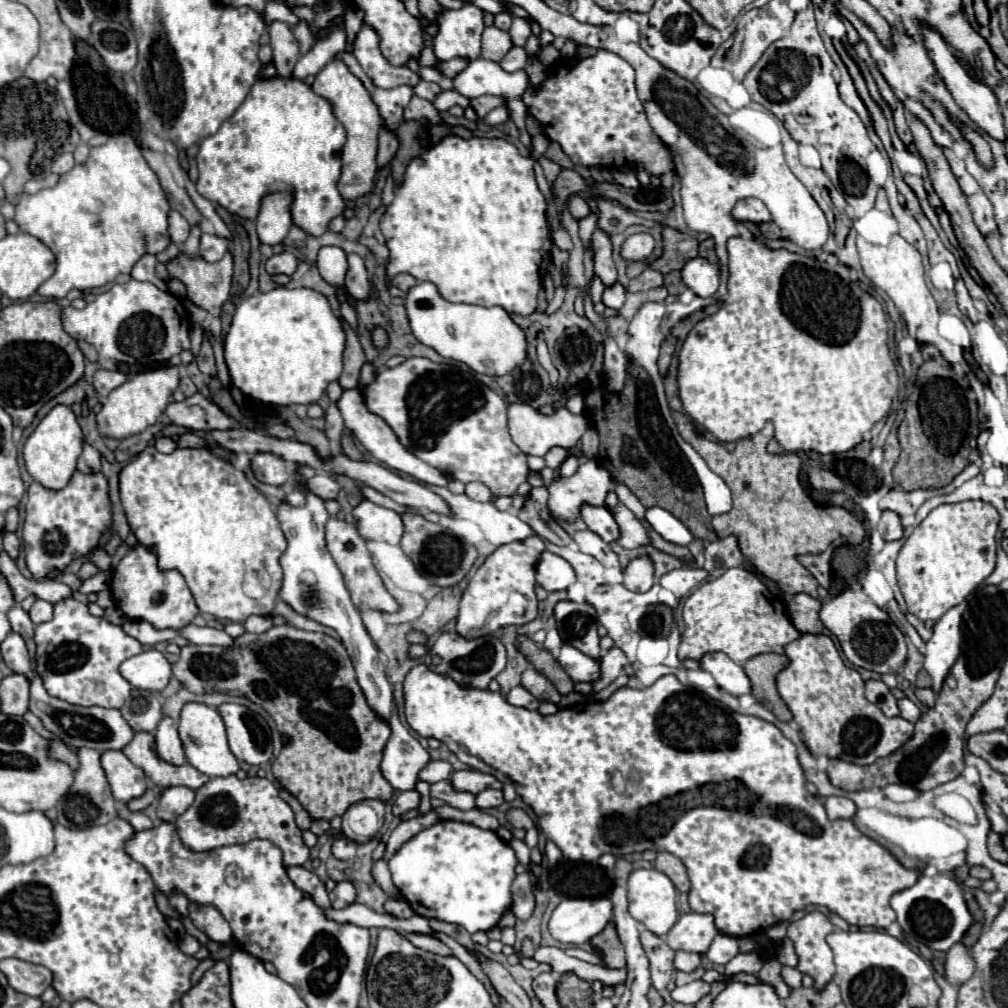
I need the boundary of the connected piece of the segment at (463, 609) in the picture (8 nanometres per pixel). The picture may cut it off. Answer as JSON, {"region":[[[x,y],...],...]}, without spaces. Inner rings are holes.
{"region":[[[535,536],[527,540],[517,540],[499,546],[485,562],[477,568],[475,576],[469,580],[463,598],[459,602],[457,632],[467,638],[479,638],[493,634],[509,624],[527,624],[537,618],[537,598],[535,598],[535,564],[545,550],[545,540]]]}

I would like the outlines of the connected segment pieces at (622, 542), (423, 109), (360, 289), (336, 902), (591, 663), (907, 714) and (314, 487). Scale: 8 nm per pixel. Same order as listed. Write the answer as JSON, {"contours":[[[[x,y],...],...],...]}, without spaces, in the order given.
{"contours":[[[[619,504],[613,508],[613,516],[619,524],[619,540],[615,540],[619,546],[623,548],[637,548],[641,544],[649,544],[649,536],[647,536],[647,530],[643,528],[643,524],[635,518],[635,514]]],[[[413,96],[411,102],[407,104],[405,112],[403,112],[403,118],[405,120],[419,120],[419,118],[427,118],[429,122],[433,124],[439,124],[441,118],[439,118],[439,112],[435,110],[435,106],[429,102],[429,100],[423,100],[419,96]]],[[[349,254],[349,272],[345,278],[345,290],[355,298],[355,300],[369,300],[371,298],[371,282],[363,264],[363,258],[357,254]]],[[[339,882],[339,884],[335,886],[335,890],[329,892],[331,906],[337,908],[337,910],[353,904],[353,902],[355,902],[355,896],[357,896],[357,892],[355,892],[355,886],[353,886],[351,882]]],[[[563,644],[559,648],[559,664],[571,676],[573,682],[593,682],[599,678],[599,662],[579,652],[571,644]]],[[[903,698],[899,700],[899,710],[901,710],[901,716],[909,722],[917,722],[919,716],[921,716],[921,710],[909,700],[909,698]]],[[[323,472],[313,476],[313,478],[309,478],[309,480],[305,480],[305,482],[307,482],[307,488],[313,494],[317,494],[319,498],[323,498],[323,500],[335,500],[339,490],[341,490],[337,480],[333,476],[329,476],[329,474],[323,474]]]]}

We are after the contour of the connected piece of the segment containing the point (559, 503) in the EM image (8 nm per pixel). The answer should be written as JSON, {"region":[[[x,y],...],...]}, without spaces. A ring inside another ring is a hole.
{"region":[[[587,460],[569,478],[557,478],[549,484],[549,510],[555,518],[573,522],[583,502],[603,506],[607,492],[615,488],[615,480],[595,460]]]}

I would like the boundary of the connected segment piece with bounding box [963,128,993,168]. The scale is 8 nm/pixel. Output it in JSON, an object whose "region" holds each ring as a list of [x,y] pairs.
{"region":[[[963,128],[963,134],[965,134],[965,138],[973,144],[973,150],[975,150],[975,154],[977,154],[979,162],[981,162],[983,166],[989,168],[989,166],[993,164],[993,156],[991,156],[991,148],[989,148],[989,144],[987,144],[975,130]]]}

